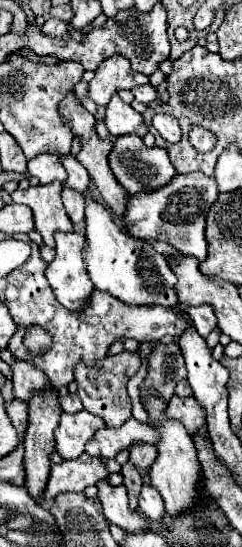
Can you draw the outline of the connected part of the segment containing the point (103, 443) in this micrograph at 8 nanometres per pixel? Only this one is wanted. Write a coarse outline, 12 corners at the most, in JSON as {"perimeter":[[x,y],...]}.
{"perimeter":[[129,418],[121,428],[97,430],[85,452],[115,458],[135,440],[157,444],[149,424]]}

